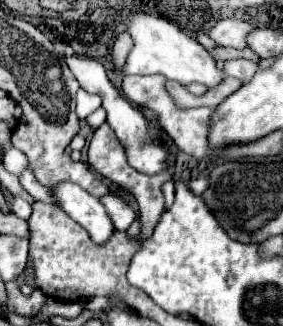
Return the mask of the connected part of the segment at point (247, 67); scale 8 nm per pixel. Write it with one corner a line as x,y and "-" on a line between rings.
232,59
232,61
226,61
224,71
226,71
226,75
230,75
234,79
250,81
258,71
258,63
248,61
248,59

